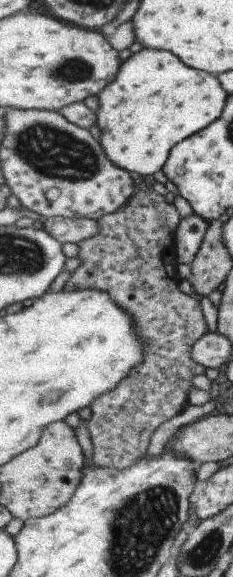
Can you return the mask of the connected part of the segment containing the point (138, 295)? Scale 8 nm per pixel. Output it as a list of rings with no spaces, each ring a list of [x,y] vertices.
[[[138,191],[124,207],[99,219],[100,233],[80,245],[82,264],[67,281],[66,291],[80,289],[102,289],[110,293],[118,307],[124,307],[136,323],[138,337],[144,347],[144,363],[130,371],[130,375],[110,393],[98,397],[98,401],[89,407],[93,414],[88,421],[94,445],[94,465],[126,469],[148,451],[152,435],[166,421],[182,413],[189,403],[192,379],[196,375],[205,375],[206,367],[192,359],[192,347],[208,333],[200,300],[180,291],[178,277],[177,231],[182,217],[166,197],[153,191]]]

